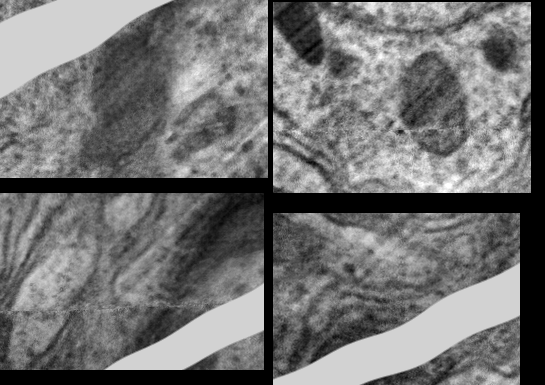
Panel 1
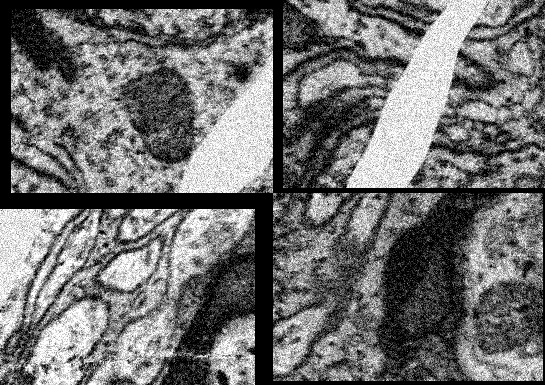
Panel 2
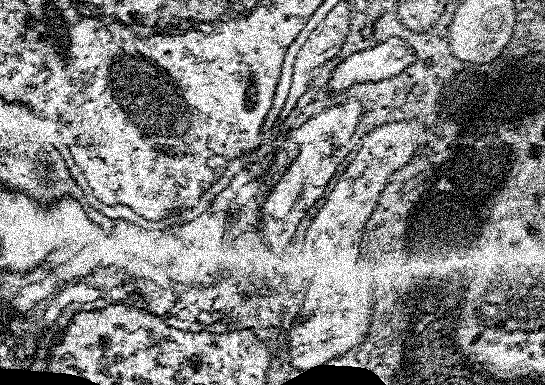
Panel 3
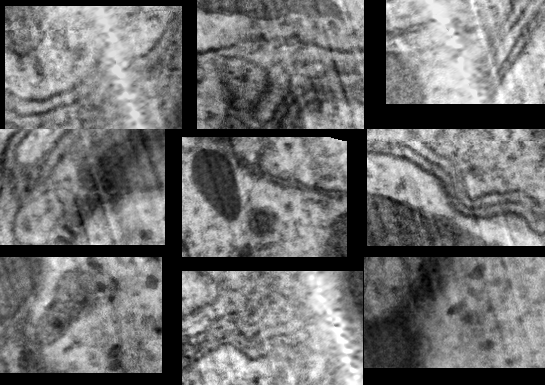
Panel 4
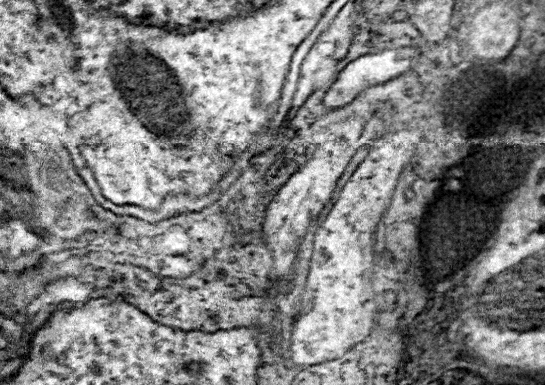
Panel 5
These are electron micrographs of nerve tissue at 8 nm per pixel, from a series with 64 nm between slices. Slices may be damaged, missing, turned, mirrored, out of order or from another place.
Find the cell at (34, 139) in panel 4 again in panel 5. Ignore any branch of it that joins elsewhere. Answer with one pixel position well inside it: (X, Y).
(373, 70)

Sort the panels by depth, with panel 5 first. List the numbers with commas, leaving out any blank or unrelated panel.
5, 3, 2, 1, 4

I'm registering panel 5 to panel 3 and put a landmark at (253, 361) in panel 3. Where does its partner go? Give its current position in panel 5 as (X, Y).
(245, 361)

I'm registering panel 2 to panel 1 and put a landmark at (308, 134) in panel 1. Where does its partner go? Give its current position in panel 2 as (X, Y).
(46, 145)

